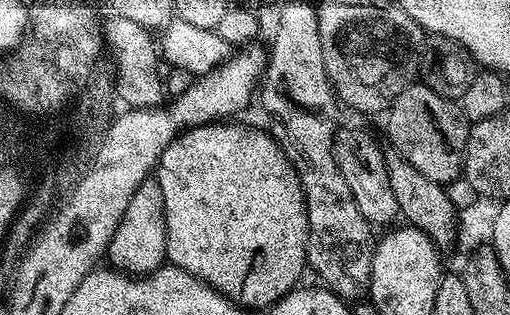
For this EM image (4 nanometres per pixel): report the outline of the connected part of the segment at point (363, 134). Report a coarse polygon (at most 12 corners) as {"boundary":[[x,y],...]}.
{"boundary":[[360,127],[332,142],[354,205],[366,221],[395,224],[385,148]]}

